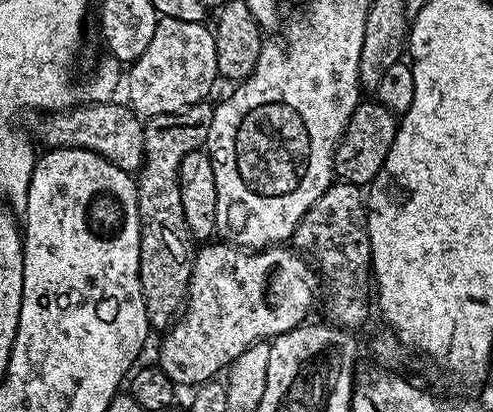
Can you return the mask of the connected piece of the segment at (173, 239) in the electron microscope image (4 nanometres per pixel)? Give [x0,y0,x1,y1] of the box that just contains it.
[137,100,215,330]

